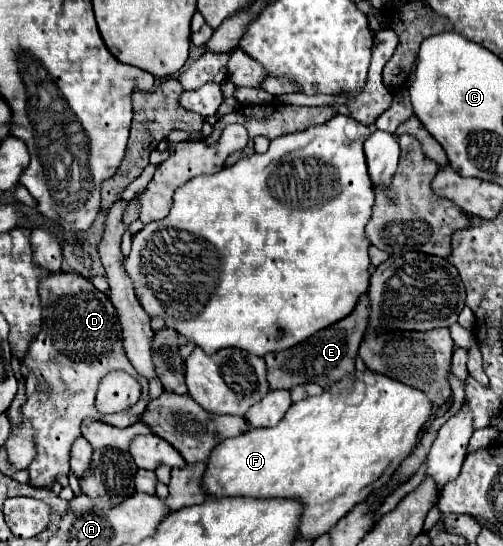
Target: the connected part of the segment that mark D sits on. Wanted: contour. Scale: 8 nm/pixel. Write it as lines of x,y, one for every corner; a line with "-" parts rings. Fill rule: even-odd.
48,272
48,276
40,280
40,302
42,302
42,328
32,338
32,344
28,346
28,352
22,358
22,364
32,370
30,378
34,380
34,384
46,382
50,390
46,394
44,392
38,394
34,386
28,388
26,392
28,400
22,408
22,414
24,418
30,418
36,430
36,444
38,444
38,456
28,466
30,484
50,486
56,482
54,478
58,474
68,474
70,470
68,454
72,442
80,436
82,420
96,418
116,428
132,426
149,402
149,383
132,368
130,360
126,358
126,352
122,348
122,330
116,316
116,308
112,306
106,294
98,292
92,286
90,280
74,272
-
62,368
72,370
72,378
68,378
64,372
60,374
-
112,370
124,370
134,378
140,378
142,396
136,402
136,408
104,416
96,410
94,400
100,378
-
38,376
46,376
46,380
44,378
38,380

